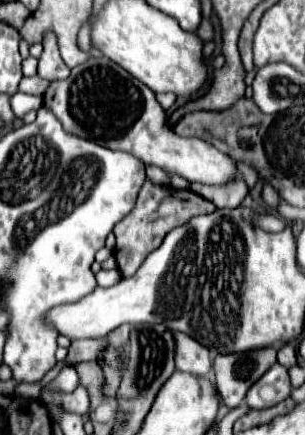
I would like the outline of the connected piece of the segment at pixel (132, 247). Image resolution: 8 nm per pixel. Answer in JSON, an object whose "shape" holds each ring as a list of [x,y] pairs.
{"shape":[[[146,180],[138,194],[138,202],[136,202],[134,210],[124,220],[120,220],[120,224],[116,224],[116,228],[114,228],[114,234],[116,234],[114,258],[118,262],[122,276],[132,276],[136,272],[136,268],[140,268],[140,264],[144,262],[144,256],[148,256],[148,252],[156,250],[160,246],[160,240],[164,240],[164,236],[172,228],[188,222],[188,218],[192,218],[196,214],[208,214],[214,210],[216,210],[216,206],[212,202],[204,200],[202,196],[198,196],[192,190],[178,190],[178,188],[160,186],[160,184]]]}

